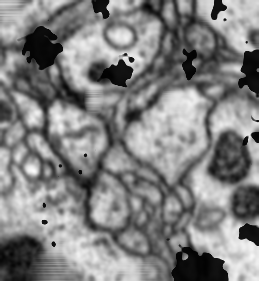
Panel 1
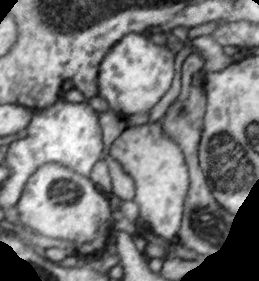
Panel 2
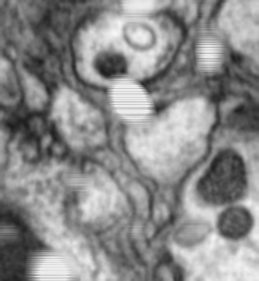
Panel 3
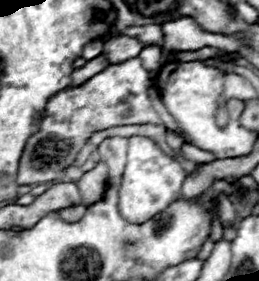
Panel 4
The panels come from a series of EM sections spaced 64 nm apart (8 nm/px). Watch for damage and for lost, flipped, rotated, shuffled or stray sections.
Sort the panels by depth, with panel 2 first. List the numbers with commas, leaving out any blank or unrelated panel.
2, 3, 1, 4

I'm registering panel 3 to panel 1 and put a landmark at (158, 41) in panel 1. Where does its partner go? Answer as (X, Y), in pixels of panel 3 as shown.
(175, 48)

